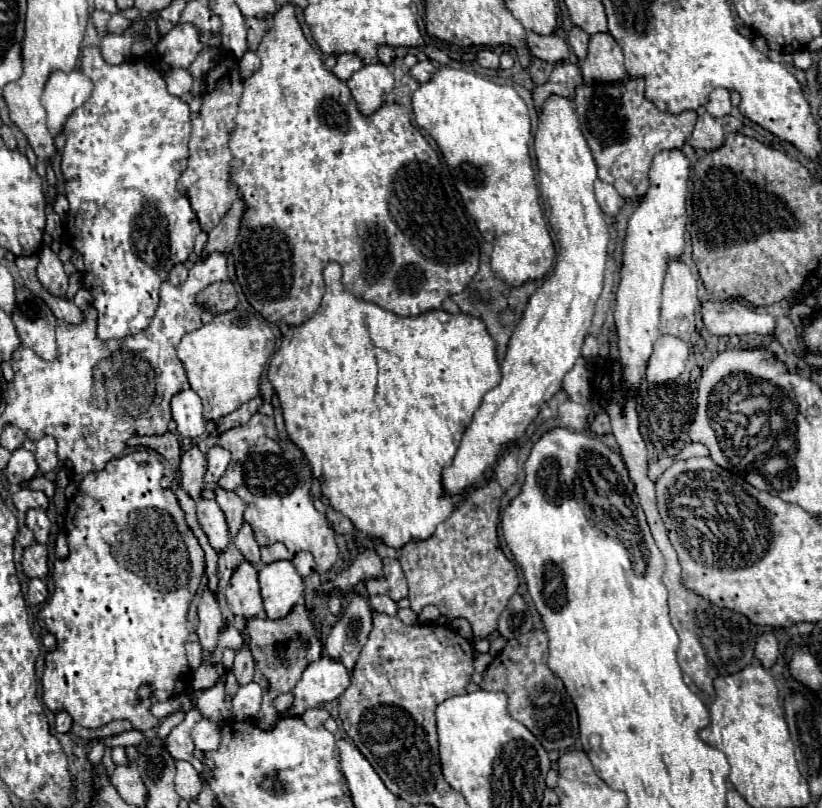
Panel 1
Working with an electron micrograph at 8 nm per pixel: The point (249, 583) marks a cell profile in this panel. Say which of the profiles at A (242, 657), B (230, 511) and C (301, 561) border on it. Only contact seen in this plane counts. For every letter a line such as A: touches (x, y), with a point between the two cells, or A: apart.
A: apart
B: apart
C: apart

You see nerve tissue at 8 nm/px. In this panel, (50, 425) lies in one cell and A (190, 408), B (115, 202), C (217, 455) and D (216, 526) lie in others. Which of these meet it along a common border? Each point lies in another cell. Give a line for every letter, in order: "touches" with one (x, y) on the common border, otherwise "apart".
A: touches (171, 399)
B: touches (127, 335)
C: apart
D: apart

